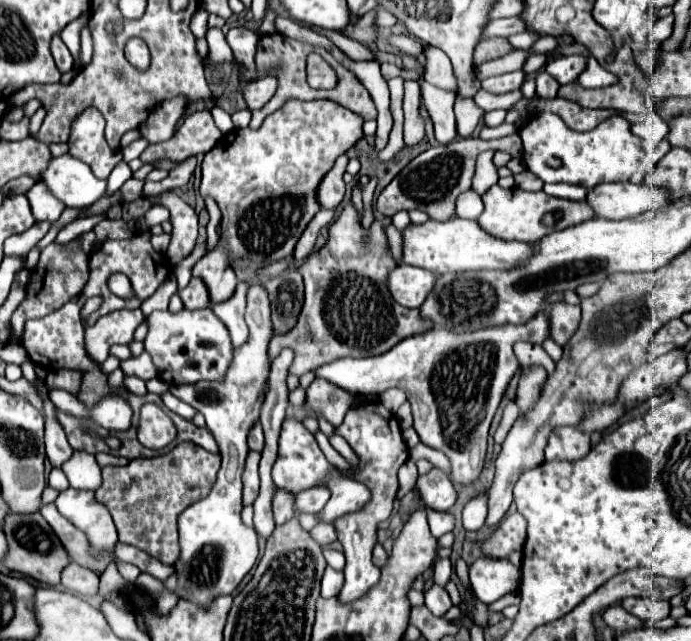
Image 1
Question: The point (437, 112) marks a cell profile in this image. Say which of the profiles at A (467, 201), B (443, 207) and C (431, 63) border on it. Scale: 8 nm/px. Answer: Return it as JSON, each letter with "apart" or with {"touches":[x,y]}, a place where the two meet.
{"A":"apart","B":{"touches":[449,141]},"C":{"touches":[439,86]}}

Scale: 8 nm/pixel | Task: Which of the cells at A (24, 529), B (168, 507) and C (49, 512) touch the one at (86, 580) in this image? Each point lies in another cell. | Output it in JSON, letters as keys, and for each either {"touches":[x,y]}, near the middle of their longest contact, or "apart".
{"A":{"touches":[61,573]},"B":"apart","C":{"touches":[87,566]}}

